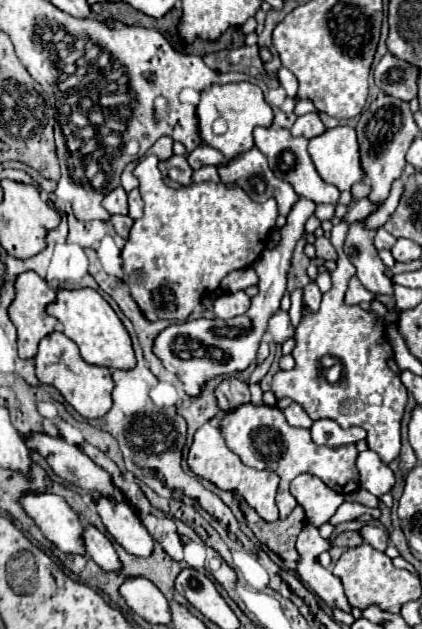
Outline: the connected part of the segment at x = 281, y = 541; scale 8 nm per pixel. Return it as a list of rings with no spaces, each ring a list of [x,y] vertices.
[[[241,501],[241,511],[245,513],[249,529],[255,533],[255,537],[267,545],[271,551],[275,551],[287,567],[295,567],[297,551],[295,551],[295,539],[301,527],[305,525],[305,513],[301,507],[297,507],[285,521],[273,521],[265,523],[253,509],[247,507],[247,503]]]

